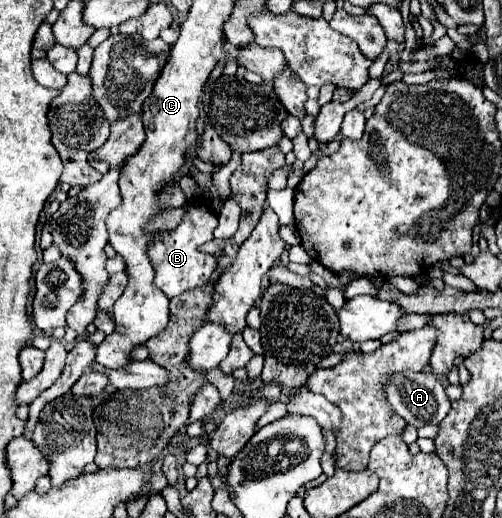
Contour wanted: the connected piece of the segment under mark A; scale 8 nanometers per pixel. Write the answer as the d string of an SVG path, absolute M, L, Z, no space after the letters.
M429 370L397 372L397 374L389 376L389 380L385 384L385 398L389 400L389 406L393 408L393 412L397 412L397 416L401 416L407 424L411 424L415 428L425 426L425 424L439 424L451 408L451 402L445 394L443 384Z

